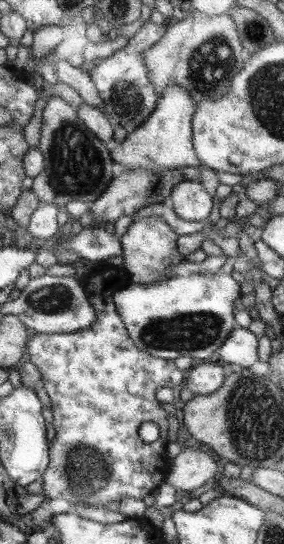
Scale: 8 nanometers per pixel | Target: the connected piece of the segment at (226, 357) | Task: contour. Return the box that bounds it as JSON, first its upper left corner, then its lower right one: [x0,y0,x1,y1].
[216,326,258,369]

